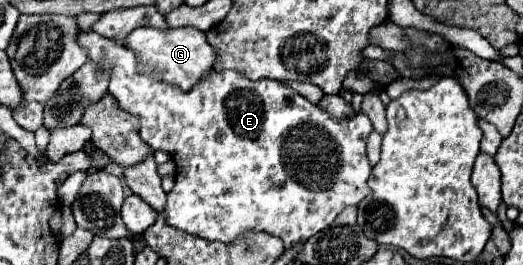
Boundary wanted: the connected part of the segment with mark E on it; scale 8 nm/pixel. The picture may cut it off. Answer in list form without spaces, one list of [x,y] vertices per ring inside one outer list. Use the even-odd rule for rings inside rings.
[[[80,33],[82,39],[82,45],[86,47],[88,51],[88,57],[102,69],[108,73],[110,77],[110,89],[108,93],[120,103],[122,109],[134,113],[134,115],[140,115],[140,137],[152,147],[152,149],[162,149],[170,155],[174,155],[174,163],[176,163],[176,185],[174,189],[168,193],[168,203],[166,203],[166,217],[168,217],[168,223],[176,229],[182,229],[182,231],[188,231],[192,235],[198,235],[198,237],[204,237],[208,241],[222,241],[222,243],[230,243],[234,241],[238,235],[246,233],[248,229],[254,229],[254,231],[266,231],[270,235],[276,235],[284,241],[284,247],[290,249],[292,243],[298,243],[298,241],[306,241],[310,239],[312,235],[316,235],[318,231],[326,229],[336,217],[338,213],[348,207],[348,205],[358,205],[368,193],[368,177],[370,177],[370,163],[366,159],[366,135],[372,131],[372,123],[366,115],[358,113],[356,119],[348,119],[348,121],[334,121],[330,119],[322,109],[318,109],[314,103],[310,103],[308,99],[304,99],[302,95],[298,95],[296,91],[280,85],[278,81],[272,81],[272,79],[258,79],[258,81],[250,81],[246,79],[242,73],[238,71],[212,71],[208,75],[208,79],[202,79],[202,83],[194,85],[190,91],[182,91],[174,85],[168,85],[164,81],[158,79],[158,75],[154,73],[140,73],[138,71],[138,55],[124,47],[122,43],[116,43],[112,39],[106,39],[98,33]]]

